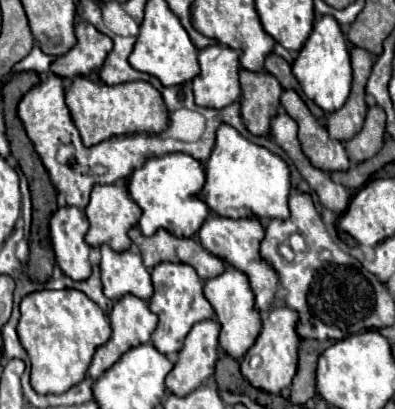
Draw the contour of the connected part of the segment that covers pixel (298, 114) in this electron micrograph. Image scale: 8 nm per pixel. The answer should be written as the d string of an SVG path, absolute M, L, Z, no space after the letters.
M286 90L282 94L282 108L296 120L302 152L316 168L324 172L348 170L348 156L344 146L338 140L328 138L326 128L318 124L318 120L310 114L308 106L294 90Z

